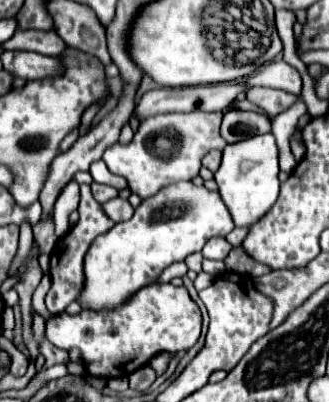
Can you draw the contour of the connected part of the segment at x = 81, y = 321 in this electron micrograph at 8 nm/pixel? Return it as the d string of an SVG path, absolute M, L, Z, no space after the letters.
M153 283L137 291L123 307L115 311L79 311L77 315L55 315L53 319L47 321L47 331L45 337L59 349L69 351L71 347L79 347L83 353L83 363L85 369L95 375L95 377L123 377L129 375L131 371L143 367L149 363L151 357L157 353L169 351L187 351L189 347L195 345L195 341L201 335L201 311L197 303L189 297L185 287L173 287L171 283Z

